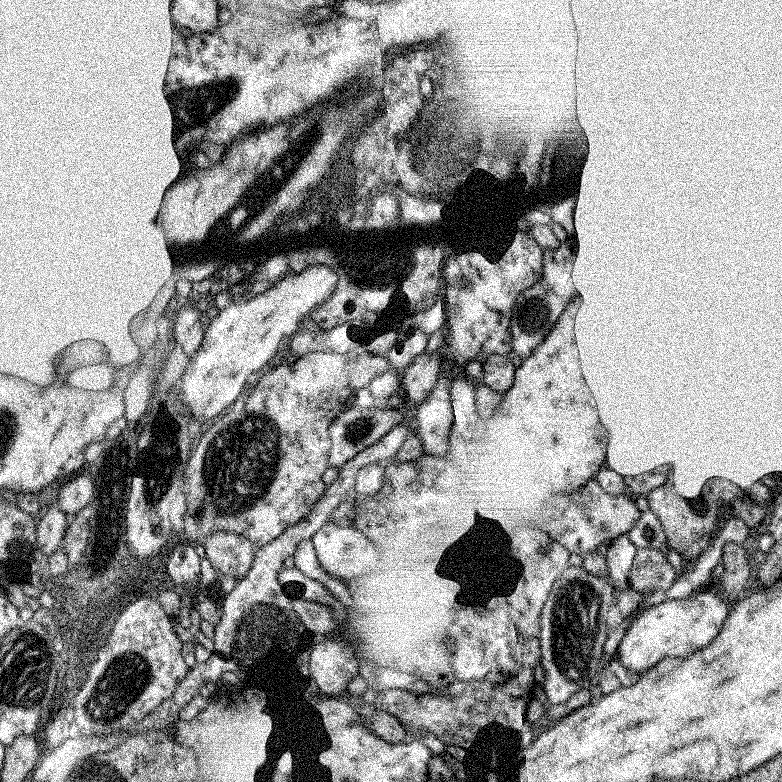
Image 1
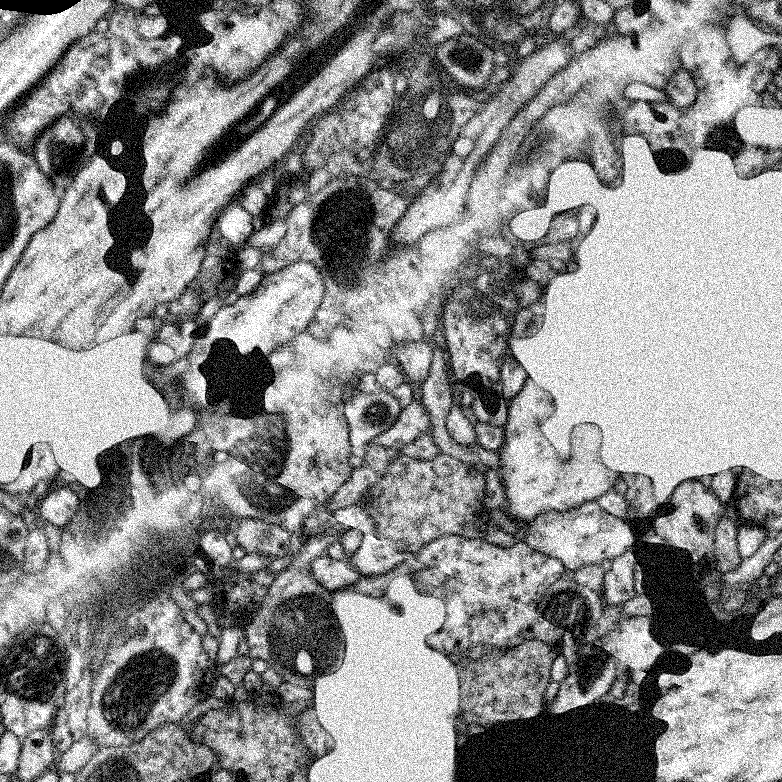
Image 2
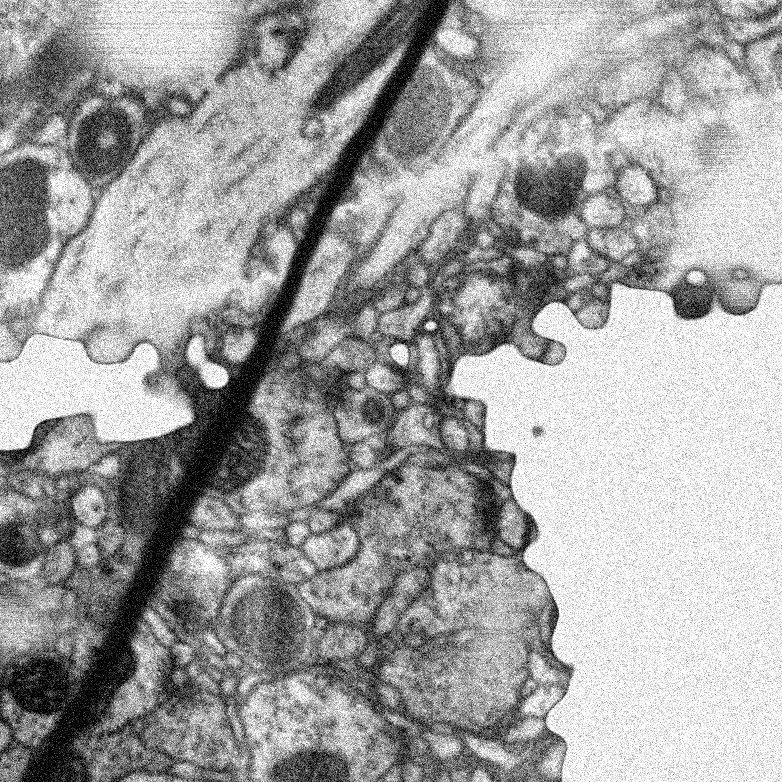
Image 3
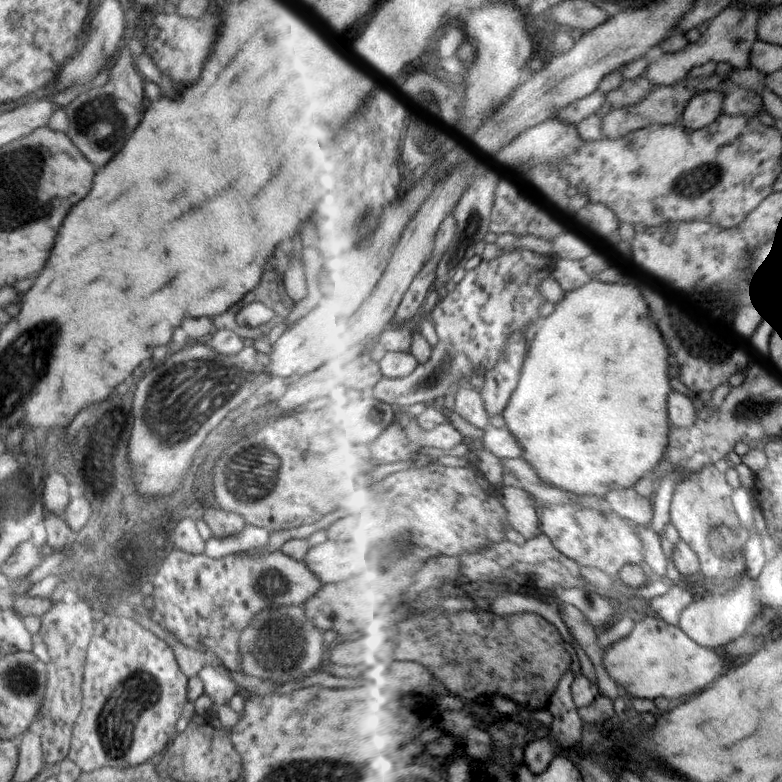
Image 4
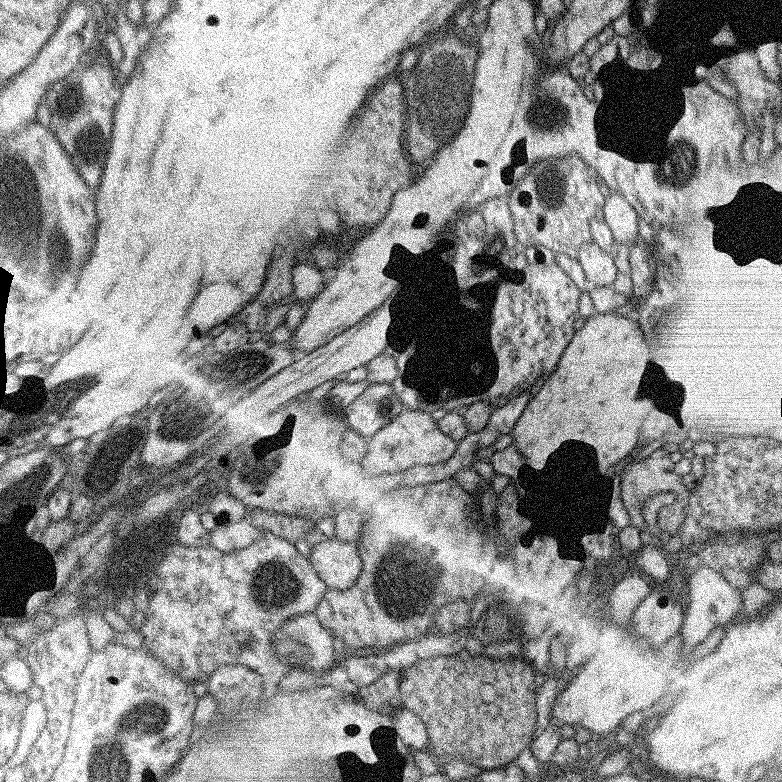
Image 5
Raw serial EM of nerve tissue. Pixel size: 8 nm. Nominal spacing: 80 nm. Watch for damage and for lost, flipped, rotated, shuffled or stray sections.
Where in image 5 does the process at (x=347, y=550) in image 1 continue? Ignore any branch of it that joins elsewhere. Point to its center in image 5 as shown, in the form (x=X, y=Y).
(x=335, y=564)

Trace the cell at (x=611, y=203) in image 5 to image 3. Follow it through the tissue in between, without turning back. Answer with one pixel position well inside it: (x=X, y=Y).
(x=634, y=186)

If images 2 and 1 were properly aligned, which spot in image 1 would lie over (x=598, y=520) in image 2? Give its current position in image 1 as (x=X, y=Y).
(x=595, y=497)

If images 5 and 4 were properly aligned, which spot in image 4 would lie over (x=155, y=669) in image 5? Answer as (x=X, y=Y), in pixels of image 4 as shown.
(x=153, y=650)

